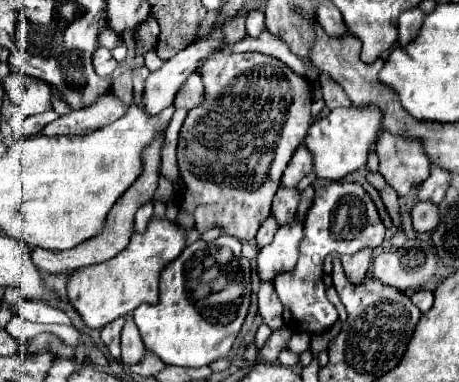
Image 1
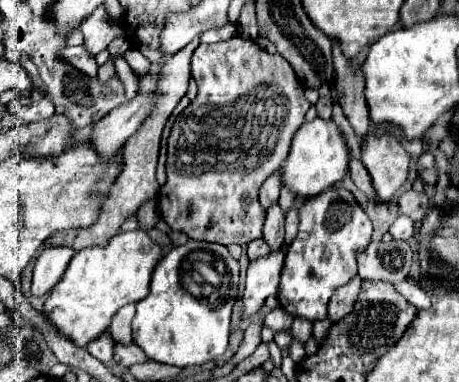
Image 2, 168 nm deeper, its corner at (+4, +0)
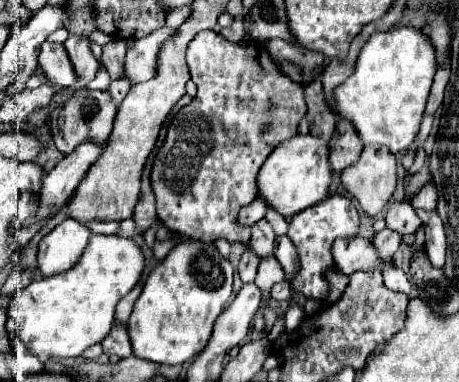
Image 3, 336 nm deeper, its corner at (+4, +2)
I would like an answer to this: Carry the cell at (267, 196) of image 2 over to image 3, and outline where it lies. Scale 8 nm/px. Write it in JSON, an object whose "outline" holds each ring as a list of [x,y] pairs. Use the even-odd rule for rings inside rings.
{"outline":[[[256,196],[248,206],[244,206],[244,208],[240,210],[238,222],[240,222],[242,226],[252,226],[252,224],[256,224],[258,220],[262,220],[268,210],[270,210],[270,208],[266,208],[266,204],[262,204],[262,196]]]}

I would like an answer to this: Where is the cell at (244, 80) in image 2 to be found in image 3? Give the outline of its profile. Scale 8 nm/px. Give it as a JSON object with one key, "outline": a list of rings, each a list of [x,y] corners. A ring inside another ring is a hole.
{"outline":[[[204,30],[200,32],[190,44],[188,44],[188,68],[190,68],[190,76],[192,80],[196,82],[198,86],[198,94],[194,96],[194,100],[184,106],[176,116],[174,120],[170,122],[170,128],[168,128],[168,134],[166,134],[166,140],[164,140],[164,146],[158,150],[156,158],[154,158],[154,164],[152,164],[152,188],[154,188],[154,194],[156,194],[156,212],[158,212],[158,218],[160,222],[172,230],[172,232],[178,232],[178,234],[184,234],[186,238],[192,238],[192,240],[202,240],[202,242],[216,242],[220,238],[228,240],[228,242],[240,242],[240,244],[248,244],[250,242],[250,228],[242,228],[238,224],[238,210],[246,204],[250,204],[256,196],[258,196],[258,184],[256,184],[256,176],[260,172],[260,166],[264,164],[264,160],[268,158],[268,154],[278,146],[282,144],[284,140],[292,138],[298,134],[298,122],[300,118],[306,114],[306,102],[304,102],[304,88],[302,84],[290,80],[288,76],[282,74],[282,70],[272,62],[272,58],[268,56],[268,52],[260,46],[260,44],[240,44],[240,42],[230,42],[226,40],[222,34],[216,34],[214,30]]]}

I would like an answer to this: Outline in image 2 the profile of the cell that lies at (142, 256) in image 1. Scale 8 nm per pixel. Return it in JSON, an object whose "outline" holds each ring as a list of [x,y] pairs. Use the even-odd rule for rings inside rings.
{"outline":[[[144,230],[118,232],[106,246],[92,246],[76,252],[60,282],[50,290],[42,306],[42,316],[58,334],[84,348],[88,342],[96,340],[108,330],[110,320],[120,306],[140,302],[144,296],[148,296],[150,276],[158,258],[160,248],[152,244]]]}

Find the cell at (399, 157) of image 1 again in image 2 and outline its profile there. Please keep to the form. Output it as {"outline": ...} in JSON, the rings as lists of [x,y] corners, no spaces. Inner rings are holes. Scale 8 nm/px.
{"outline":[[[368,134],[362,144],[362,164],[372,178],[378,202],[386,204],[406,182],[410,154],[404,150],[400,140],[390,134]]]}

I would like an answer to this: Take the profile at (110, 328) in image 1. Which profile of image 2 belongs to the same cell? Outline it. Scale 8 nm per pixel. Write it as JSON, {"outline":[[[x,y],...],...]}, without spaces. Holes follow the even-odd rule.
{"outline":[[[104,332],[100,338],[96,338],[94,342],[90,342],[90,346],[86,346],[86,350],[100,362],[108,362],[112,360],[112,350],[114,350],[114,340],[110,338],[108,332]]]}

